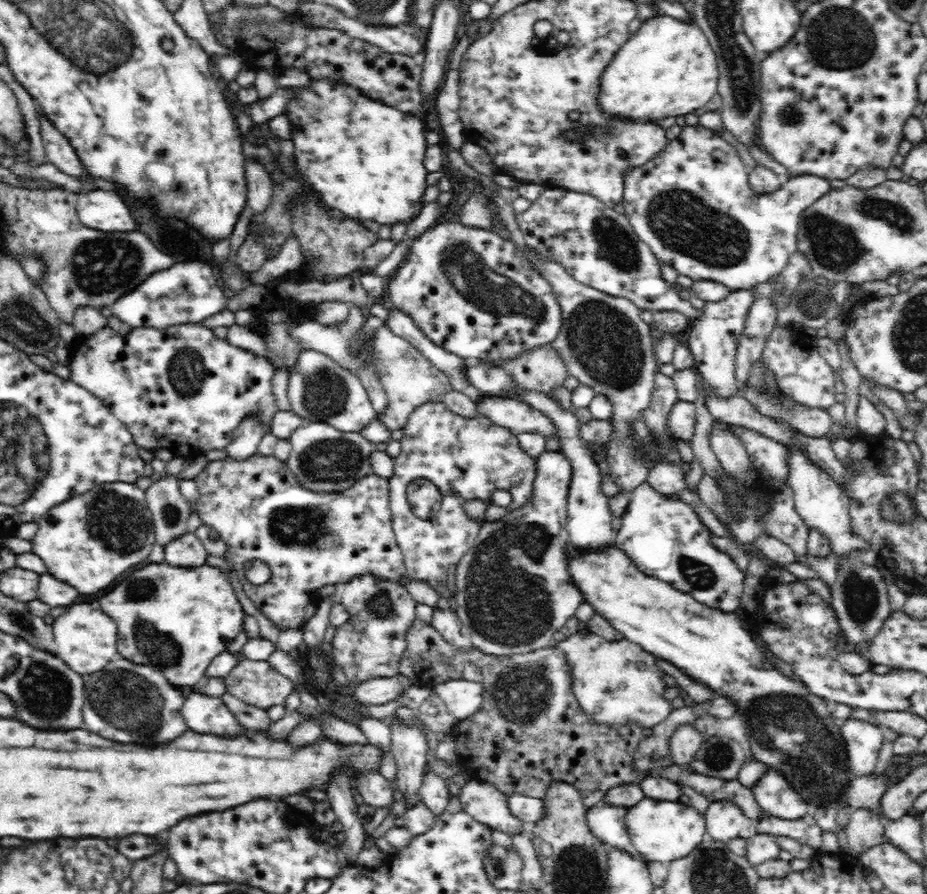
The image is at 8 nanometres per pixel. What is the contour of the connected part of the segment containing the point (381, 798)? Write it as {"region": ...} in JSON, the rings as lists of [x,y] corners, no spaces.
{"region":[[[381,773],[360,775],[354,787],[363,797],[363,802],[375,808],[390,810],[395,798],[398,797],[394,786]]]}

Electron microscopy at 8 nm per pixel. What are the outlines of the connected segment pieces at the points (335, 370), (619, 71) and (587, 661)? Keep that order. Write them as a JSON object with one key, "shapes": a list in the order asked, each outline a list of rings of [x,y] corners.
{"shapes":[[[[304,349],[300,353],[297,367],[289,375],[287,393],[292,412],[307,422],[325,422],[345,433],[360,433],[376,418],[376,411],[358,375],[316,350]]],[[[670,16],[650,18],[628,39],[604,70],[604,90],[600,91],[600,106],[612,117],[640,124],[658,124],[668,116],[685,116],[702,108],[717,93],[719,70],[715,52],[707,36],[697,24],[684,24]]],[[[590,632],[589,635],[584,635],[584,633],[575,633],[568,639],[556,644],[556,647],[566,655],[568,664],[570,665],[570,672],[572,677],[572,690],[574,691],[574,696],[576,696],[579,702],[580,708],[593,720],[596,722],[601,722],[602,724],[612,726],[626,724],[626,722],[637,722],[643,728],[654,728],[660,729],[665,725],[667,718],[670,714],[670,702],[662,698],[662,692],[664,692],[664,684],[662,684],[662,669],[656,664],[656,657],[650,654],[648,651],[642,649],[640,645],[635,642],[630,642],[626,639],[621,639],[615,642],[608,642],[602,636]]]]}

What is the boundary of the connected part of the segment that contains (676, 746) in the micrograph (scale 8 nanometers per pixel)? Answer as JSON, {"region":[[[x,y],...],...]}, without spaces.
{"region":[[[692,722],[678,725],[670,737],[669,744],[673,762],[690,769],[688,764],[694,760],[694,755],[702,744],[702,736]]]}

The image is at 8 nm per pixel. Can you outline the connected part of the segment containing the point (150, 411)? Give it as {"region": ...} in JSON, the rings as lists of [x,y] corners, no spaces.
{"region":[[[176,324],[164,330],[140,327],[125,337],[106,326],[76,342],[70,370],[71,380],[91,391],[112,415],[126,424],[138,447],[156,451],[166,448],[174,456],[189,459],[210,450],[224,450],[236,427],[253,412],[258,412],[264,434],[270,433],[271,420],[280,411],[272,388],[272,363],[252,351],[218,340],[212,330],[200,324]]]}

